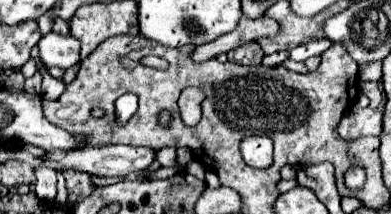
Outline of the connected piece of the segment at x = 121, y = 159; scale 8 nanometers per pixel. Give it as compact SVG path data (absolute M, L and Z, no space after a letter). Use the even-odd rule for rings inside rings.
M106 145L86 147L70 153L48 153L48 167L52 169L78 169L90 175L126 177L134 171L146 171L156 161L156 149L132 145Z

